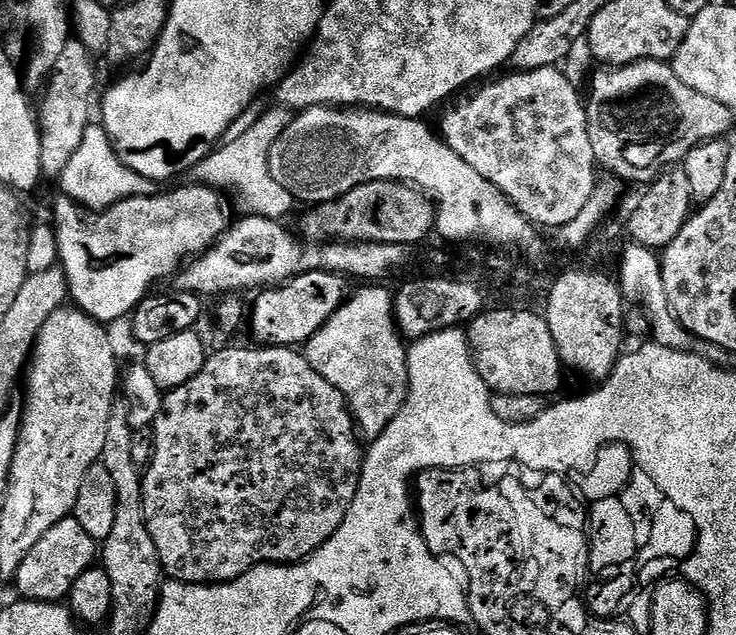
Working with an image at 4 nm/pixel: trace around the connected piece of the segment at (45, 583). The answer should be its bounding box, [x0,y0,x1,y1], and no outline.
[14,516,98,603]

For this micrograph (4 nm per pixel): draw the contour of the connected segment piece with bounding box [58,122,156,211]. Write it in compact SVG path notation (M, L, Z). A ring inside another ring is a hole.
M91 123L82 136L82 142L72 155L69 164L58 177L63 195L89 211L104 211L120 200L130 197L150 196L155 193L155 181L142 178L126 167L113 150L103 125Z

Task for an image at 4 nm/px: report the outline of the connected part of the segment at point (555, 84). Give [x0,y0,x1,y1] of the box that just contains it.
[442,67,598,230]

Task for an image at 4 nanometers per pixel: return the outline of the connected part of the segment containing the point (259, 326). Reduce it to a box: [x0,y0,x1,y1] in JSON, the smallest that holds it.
[250,272,350,346]

